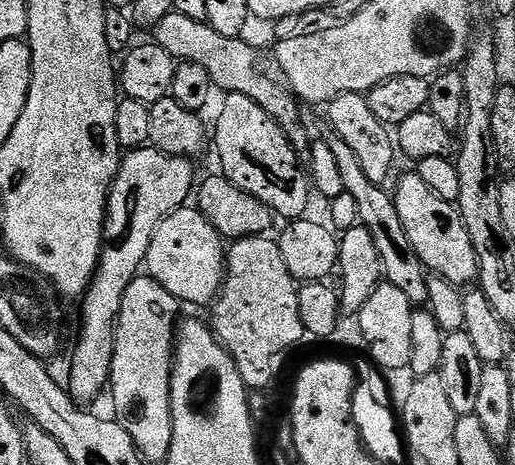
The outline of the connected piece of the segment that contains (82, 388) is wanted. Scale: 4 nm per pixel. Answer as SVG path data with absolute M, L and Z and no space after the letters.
M152 145L133 149L121 160L117 180L109 191L105 206L105 238L101 244L101 256L97 271L89 281L89 288L80 300L81 336L73 351L73 364L69 367L67 390L78 405L89 405L109 386L111 361L115 357L115 333L119 309L123 305L123 293L127 285L142 270L147 253L151 249L151 237L155 229L178 207L190 202L195 191L193 167L183 155L168 155Z

